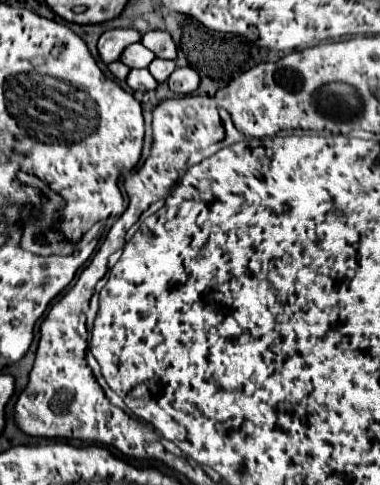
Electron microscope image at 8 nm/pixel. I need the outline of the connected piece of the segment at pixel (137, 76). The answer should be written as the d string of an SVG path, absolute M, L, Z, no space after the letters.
M131 69L129 77L127 77L127 85L135 91L153 91L159 83L149 73L149 69Z

